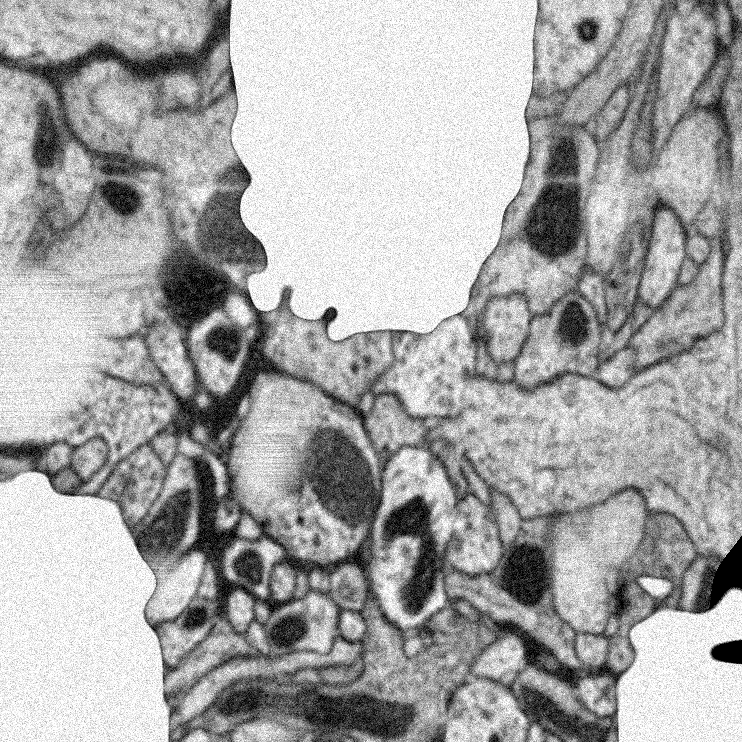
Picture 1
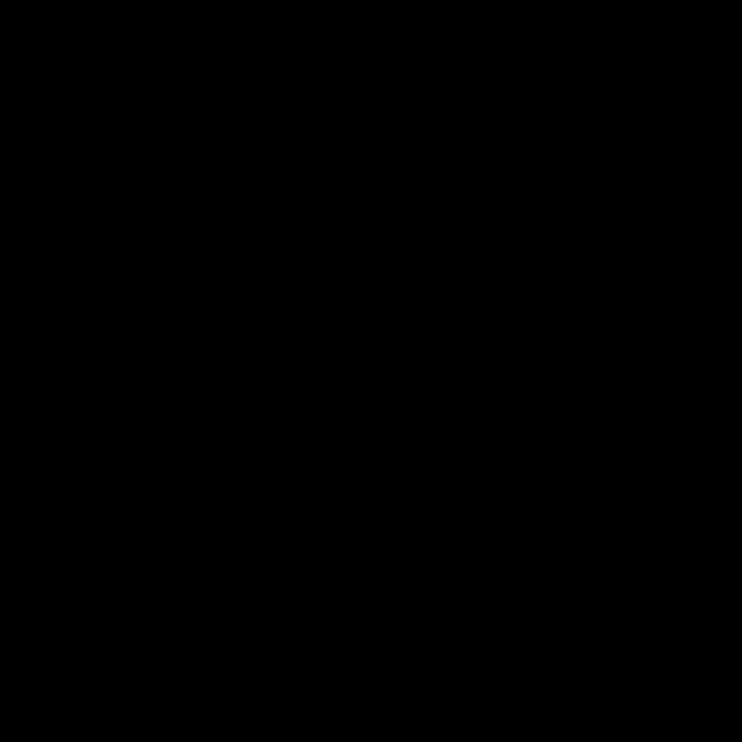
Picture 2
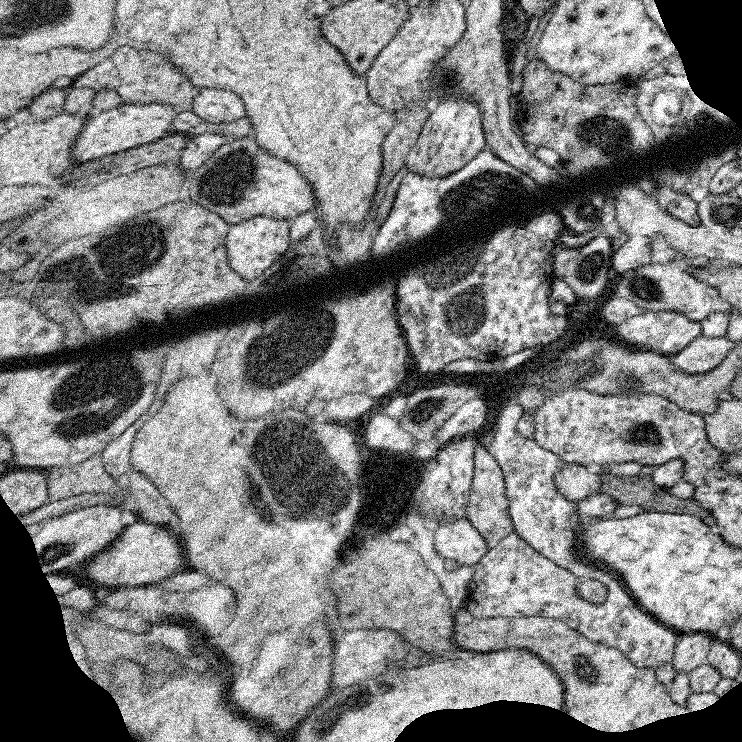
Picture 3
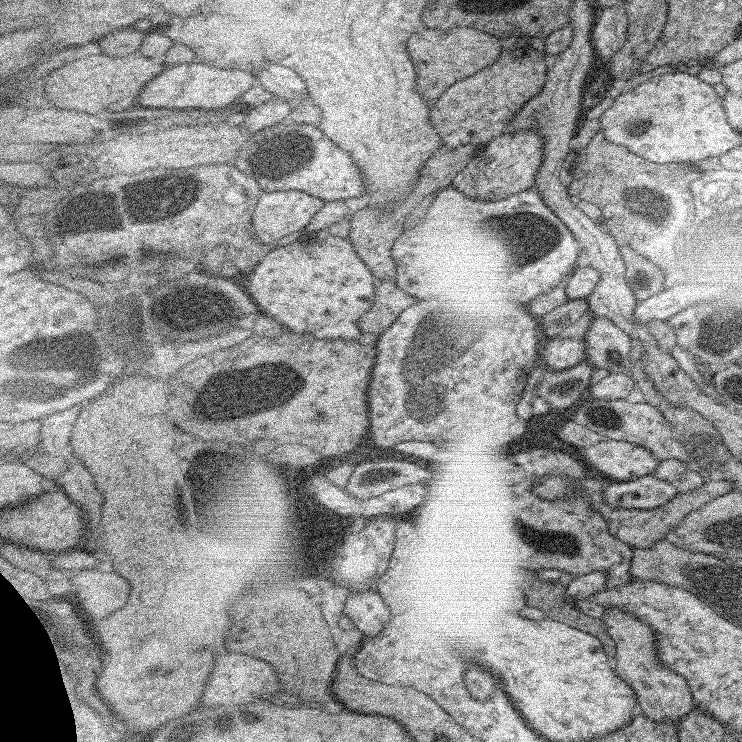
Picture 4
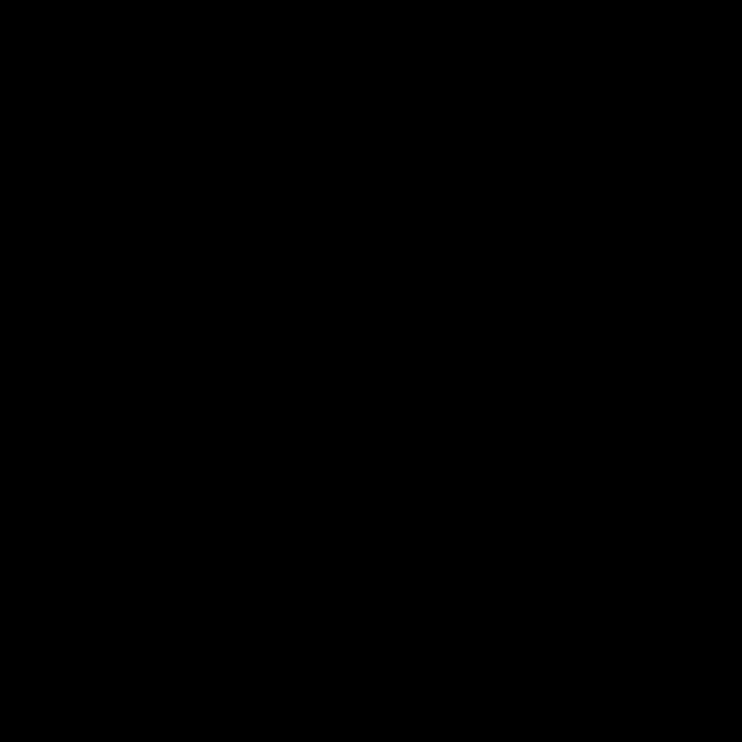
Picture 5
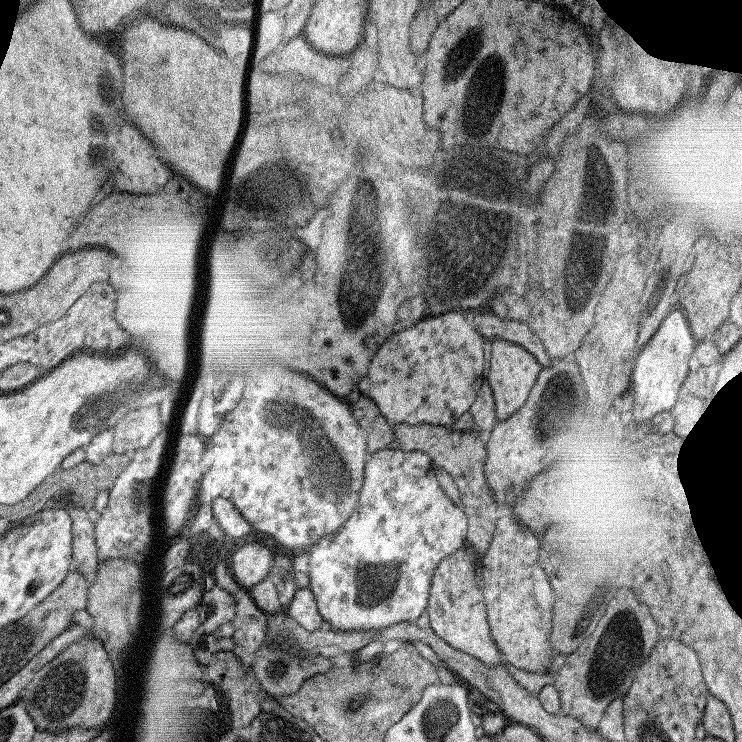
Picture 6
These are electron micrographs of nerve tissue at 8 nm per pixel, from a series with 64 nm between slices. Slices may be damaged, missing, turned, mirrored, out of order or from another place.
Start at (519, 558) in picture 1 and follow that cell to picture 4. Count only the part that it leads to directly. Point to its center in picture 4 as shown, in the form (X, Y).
(554, 110)

